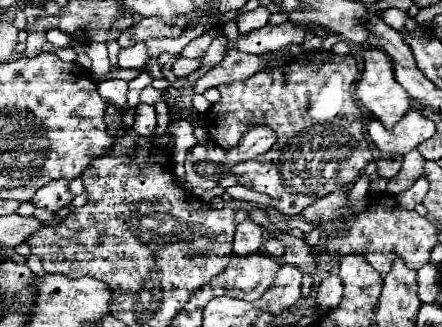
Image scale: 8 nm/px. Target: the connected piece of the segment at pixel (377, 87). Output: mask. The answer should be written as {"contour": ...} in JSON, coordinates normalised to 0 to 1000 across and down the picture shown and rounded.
{"contour":[[[839,147],[839,153],[826,153],[826,171],[821,171],[821,220],[812,232],[812,251],[808,251],[808,312],[817,330],[826,330],[844,361],[862,367],[871,385],[889,385],[889,373],[903,373],[916,343],[925,336],[925,287],[916,281],[916,269],[889,239],[889,202],[885,202],[885,183],[880,171],[857,153],[857,147]]]}

